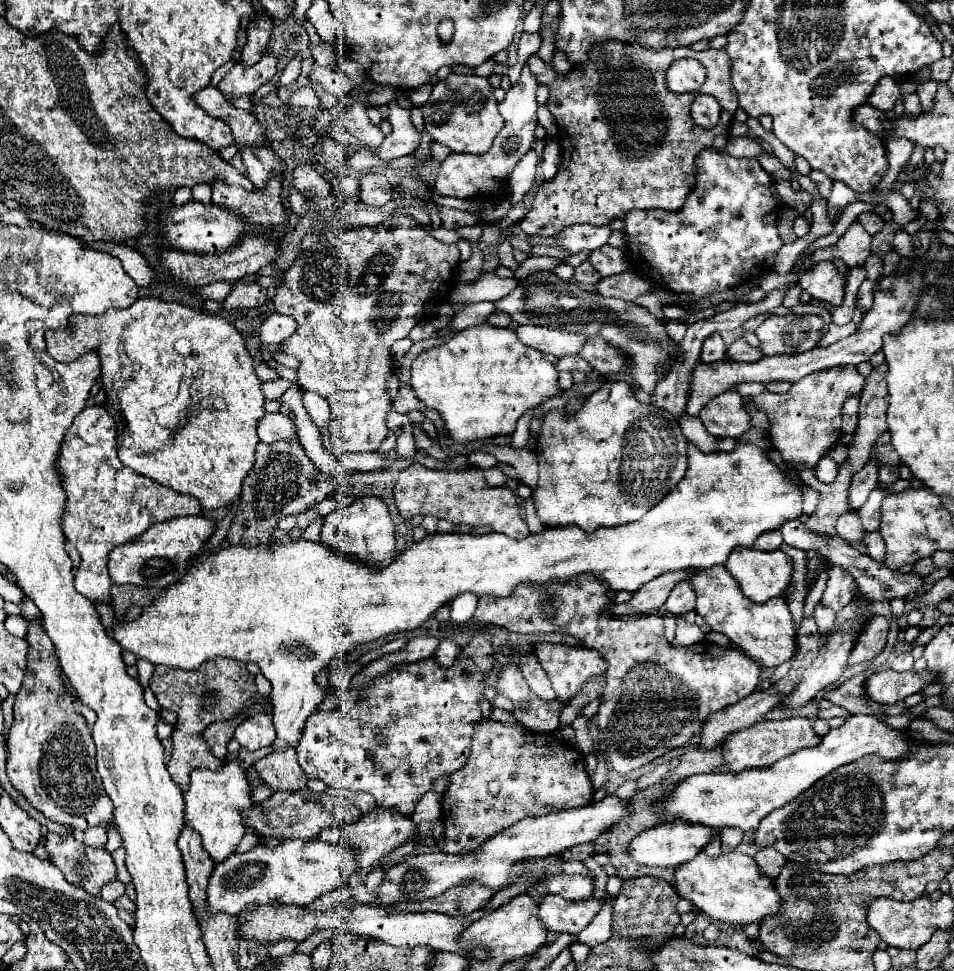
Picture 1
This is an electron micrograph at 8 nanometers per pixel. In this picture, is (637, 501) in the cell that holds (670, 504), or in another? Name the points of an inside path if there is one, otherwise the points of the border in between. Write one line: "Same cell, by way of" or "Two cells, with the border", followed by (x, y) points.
Two cells, with the border (607, 527), (624, 525), (644, 517), (650, 510), (655, 508), (655, 505), (667, 493), (670, 493), (680, 484), (681, 479), (686, 475), (687, 469)

